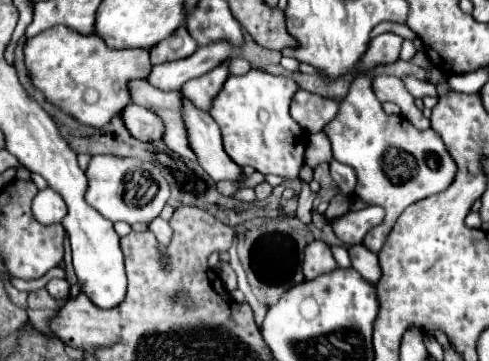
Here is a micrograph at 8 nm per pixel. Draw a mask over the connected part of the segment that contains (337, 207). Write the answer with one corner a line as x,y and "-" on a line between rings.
336,195
336,197
332,197
332,201
330,201
330,205
328,205
328,209
326,209
324,215
326,215
328,219
334,219
334,217
344,215
348,209
350,209
350,201
348,201
348,197
344,197
344,195

